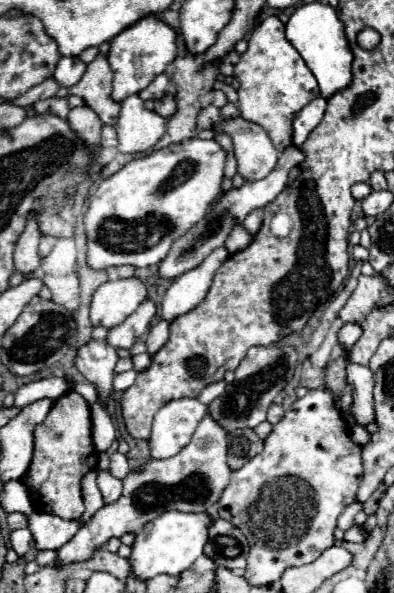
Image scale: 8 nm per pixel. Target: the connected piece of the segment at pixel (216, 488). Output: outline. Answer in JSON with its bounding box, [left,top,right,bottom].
[58,414,232,564]

